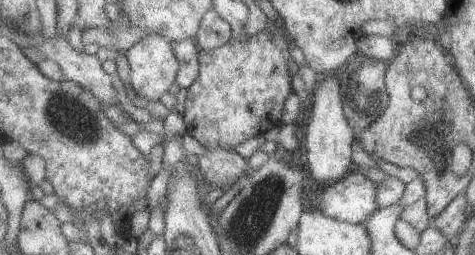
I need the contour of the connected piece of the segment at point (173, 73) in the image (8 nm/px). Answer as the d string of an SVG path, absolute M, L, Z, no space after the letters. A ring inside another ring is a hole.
M151 33L128 51L132 68L132 83L140 97L148 101L161 101L177 83L182 64L176 56L176 46L171 39Z

